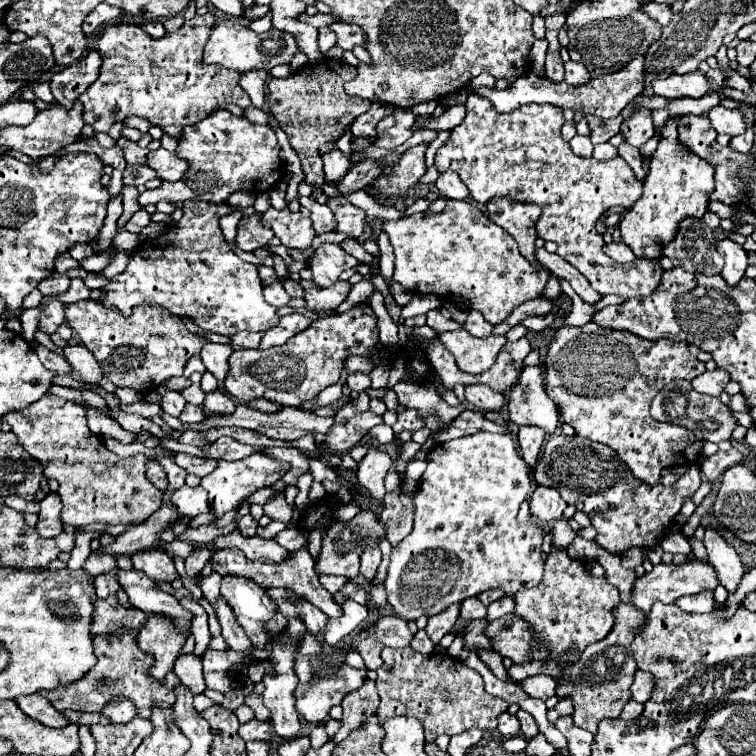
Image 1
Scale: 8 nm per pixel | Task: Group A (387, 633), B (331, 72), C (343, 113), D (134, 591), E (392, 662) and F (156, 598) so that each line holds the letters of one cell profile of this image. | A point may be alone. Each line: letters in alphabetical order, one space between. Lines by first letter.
A
B C
D F
E

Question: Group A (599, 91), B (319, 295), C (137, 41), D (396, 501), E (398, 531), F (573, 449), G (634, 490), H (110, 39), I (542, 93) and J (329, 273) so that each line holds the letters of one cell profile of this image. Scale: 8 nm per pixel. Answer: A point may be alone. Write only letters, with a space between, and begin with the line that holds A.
A I
B
C H
D E
F G
J

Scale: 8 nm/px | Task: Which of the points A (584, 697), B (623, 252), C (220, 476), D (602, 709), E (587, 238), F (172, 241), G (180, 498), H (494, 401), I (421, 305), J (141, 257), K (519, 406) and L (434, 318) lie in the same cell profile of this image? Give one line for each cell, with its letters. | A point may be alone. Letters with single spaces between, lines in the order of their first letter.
A D
B
C
E
F J
G
H
I
K
L

